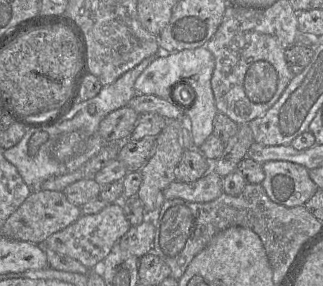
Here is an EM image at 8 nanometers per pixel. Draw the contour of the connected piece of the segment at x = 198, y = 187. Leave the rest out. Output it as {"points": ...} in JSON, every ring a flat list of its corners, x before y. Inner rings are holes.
{"points":[[210,170,192,183,173,181,163,192,163,200,183,199,189,202,206,203,223,193,223,178]]}

